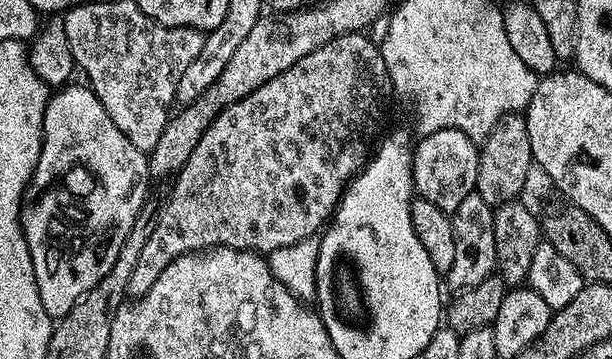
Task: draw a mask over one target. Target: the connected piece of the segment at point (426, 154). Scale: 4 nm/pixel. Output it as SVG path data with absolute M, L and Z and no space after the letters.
M446 126L443 130L431 130L422 139L417 139L413 147L414 163L412 176L417 197L428 200L453 216L456 208L464 201L464 196L475 193L476 172L478 171L479 147L474 146L475 139L454 126Z

